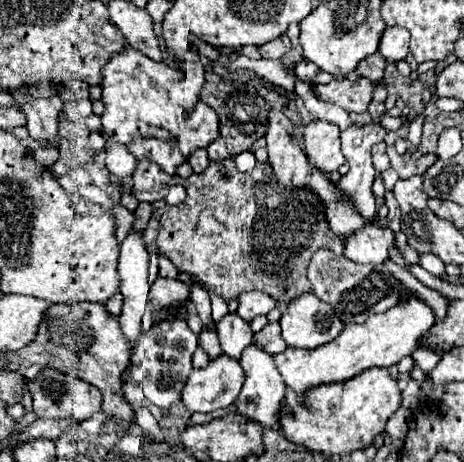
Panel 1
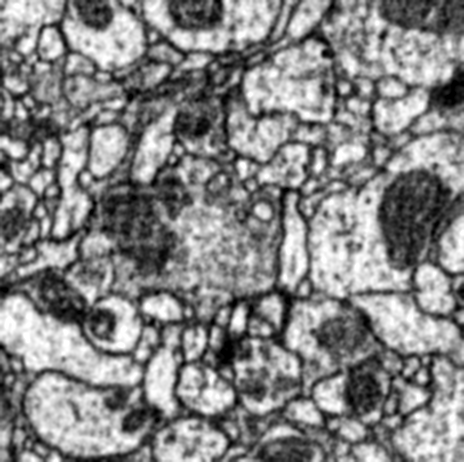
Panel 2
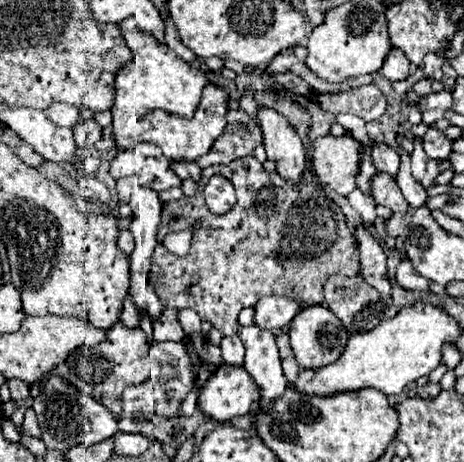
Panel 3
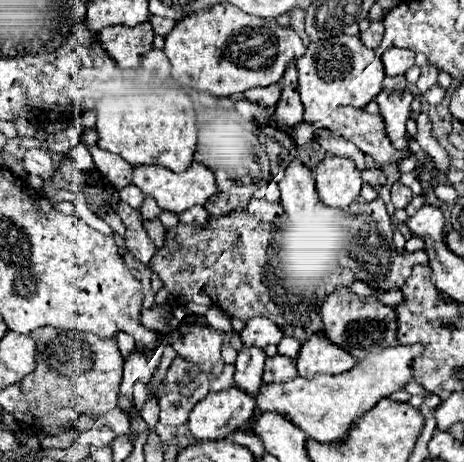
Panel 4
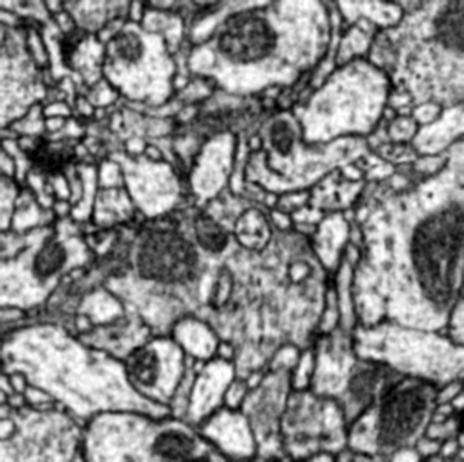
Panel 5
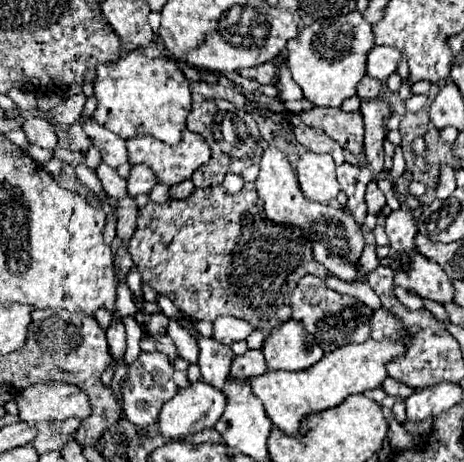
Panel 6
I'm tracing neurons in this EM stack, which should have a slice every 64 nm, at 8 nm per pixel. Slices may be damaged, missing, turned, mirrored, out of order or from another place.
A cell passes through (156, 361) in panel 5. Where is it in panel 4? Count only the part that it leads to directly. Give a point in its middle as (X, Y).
(317, 356)

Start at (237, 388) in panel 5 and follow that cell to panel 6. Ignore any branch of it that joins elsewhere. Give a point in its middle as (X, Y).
(214, 359)

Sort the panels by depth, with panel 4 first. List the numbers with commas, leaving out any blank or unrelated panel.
4, 6, 1, 2, 3, 5

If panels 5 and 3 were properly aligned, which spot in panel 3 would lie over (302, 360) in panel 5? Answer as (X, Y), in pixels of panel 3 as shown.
(166, 317)

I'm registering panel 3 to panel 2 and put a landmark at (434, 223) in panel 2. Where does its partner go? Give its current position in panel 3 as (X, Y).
(3, 249)

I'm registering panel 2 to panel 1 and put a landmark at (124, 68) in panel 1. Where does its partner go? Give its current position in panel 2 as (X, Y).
(317, 60)

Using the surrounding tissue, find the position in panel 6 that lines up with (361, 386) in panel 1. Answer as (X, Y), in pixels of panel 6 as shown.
(343, 412)

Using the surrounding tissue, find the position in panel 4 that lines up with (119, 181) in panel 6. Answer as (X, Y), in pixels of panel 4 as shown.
(126, 205)

